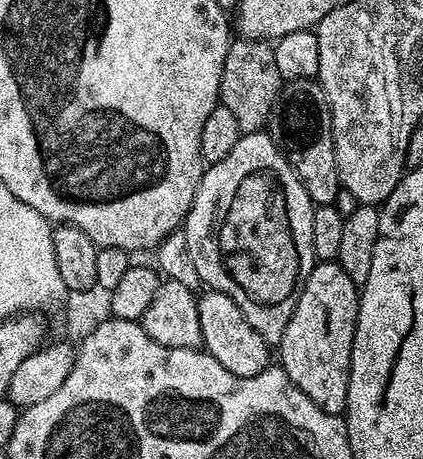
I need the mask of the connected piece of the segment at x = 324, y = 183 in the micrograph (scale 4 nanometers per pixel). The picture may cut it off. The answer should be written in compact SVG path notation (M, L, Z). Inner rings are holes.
M317 79L291 80L283 83L282 93L276 98L268 125L270 137L300 178L308 198L316 206L333 204L340 191L336 150L334 149L334 131L328 98Z

